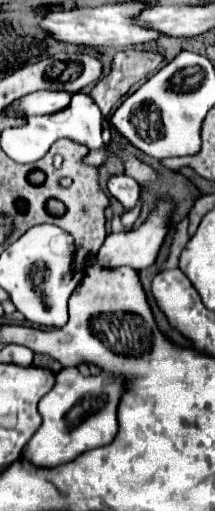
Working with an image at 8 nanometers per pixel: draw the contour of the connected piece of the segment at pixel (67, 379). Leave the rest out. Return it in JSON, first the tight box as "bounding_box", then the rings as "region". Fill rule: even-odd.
{"bounding_box":[22,368,124,466],"region":[[[62,368],[56,376],[54,388],[38,404],[38,410],[42,414],[42,426],[28,440],[28,444],[22,450],[22,456],[38,466],[60,466],[74,460],[86,450],[110,444],[118,430],[116,408],[122,392],[124,384],[122,378],[116,374],[96,374],[86,378],[78,372],[78,368]],[[74,406],[82,406],[86,414],[82,420],[74,422],[72,428],[68,416]]]}

